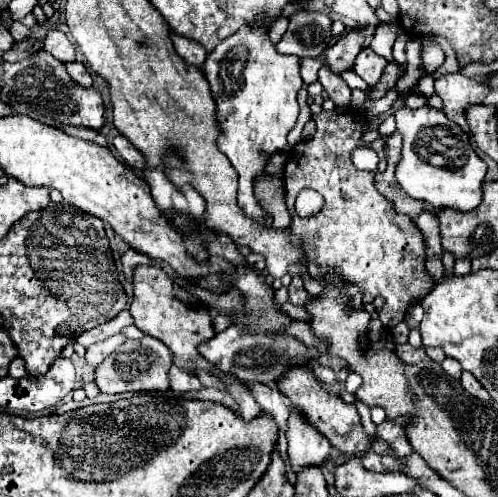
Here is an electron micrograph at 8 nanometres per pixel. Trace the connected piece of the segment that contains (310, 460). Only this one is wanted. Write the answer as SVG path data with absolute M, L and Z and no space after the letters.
M292 415L286 423L286 439L288 439L288 459L294 473L304 467L318 467L330 459L330 443L314 431L308 423L302 423L298 415Z

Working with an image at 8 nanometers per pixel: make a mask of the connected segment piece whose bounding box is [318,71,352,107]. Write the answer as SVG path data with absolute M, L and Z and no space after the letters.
M320 71L318 73L318 81L322 83L324 91L330 95L330 99L336 103L336 107L346 107L350 105L350 87L344 83L342 77L338 75L330 75L330 71Z

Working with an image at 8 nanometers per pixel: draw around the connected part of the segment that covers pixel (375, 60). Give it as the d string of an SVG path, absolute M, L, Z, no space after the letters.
M366 47L366 49L362 49L362 51L358 53L352 71L354 71L356 75L360 75L360 77L372 87L372 85L378 83L378 79L380 79L380 75L382 75L382 69L386 67L386 63L388 63L388 61L386 61L384 57L376 55L370 47Z

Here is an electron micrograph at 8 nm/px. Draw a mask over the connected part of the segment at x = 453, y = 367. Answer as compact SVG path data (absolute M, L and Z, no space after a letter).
M446 357L446 359L442 361L442 369L444 369L450 377L454 377L454 379L460 379L460 375L462 375L460 363L458 363L456 359L450 359L450 357Z

